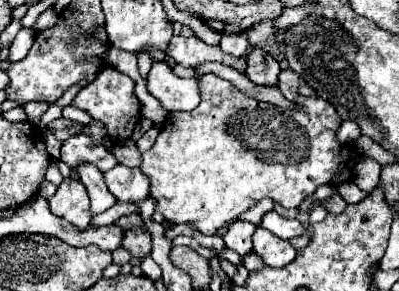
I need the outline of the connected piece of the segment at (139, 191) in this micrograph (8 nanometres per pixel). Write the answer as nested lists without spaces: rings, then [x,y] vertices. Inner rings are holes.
[[[116,164],[112,170],[104,172],[104,182],[118,202],[138,202],[148,198],[150,182],[140,168]]]

